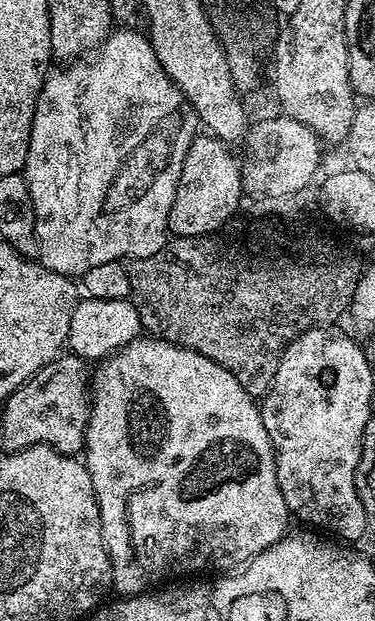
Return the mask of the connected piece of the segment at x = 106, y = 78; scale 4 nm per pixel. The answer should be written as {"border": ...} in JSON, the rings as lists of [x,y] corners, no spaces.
{"border":[[[138,29],[111,30],[110,36],[102,42],[93,57],[85,61],[74,61],[69,65],[59,66],[62,67],[59,71],[51,70],[47,74],[44,85],[40,89],[40,97],[36,101],[28,145],[28,161],[24,174],[28,193],[32,193],[32,209],[38,242],[37,258],[43,267],[52,269],[61,275],[81,277],[84,273],[88,273],[88,269],[96,265],[104,265],[104,261],[133,261],[152,257],[152,253],[160,253],[160,249],[168,241],[170,210],[172,201],[176,197],[176,185],[180,181],[180,169],[184,165],[184,157],[188,157],[188,149],[196,134],[194,126],[198,127],[200,122],[189,100],[161,67],[149,38],[143,32],[141,35],[140,32],[141,30]]]}

